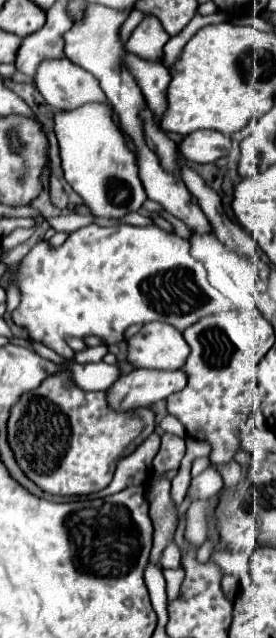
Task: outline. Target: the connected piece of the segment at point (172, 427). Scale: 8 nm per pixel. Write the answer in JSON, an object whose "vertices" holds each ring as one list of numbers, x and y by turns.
{"vertices":[[172,415,164,417,164,419,160,421,160,427,162,427,166,433,178,435,178,437,186,437,186,431,184,431,182,423,178,423,178,419,176,419,176,417,172,417]]}

